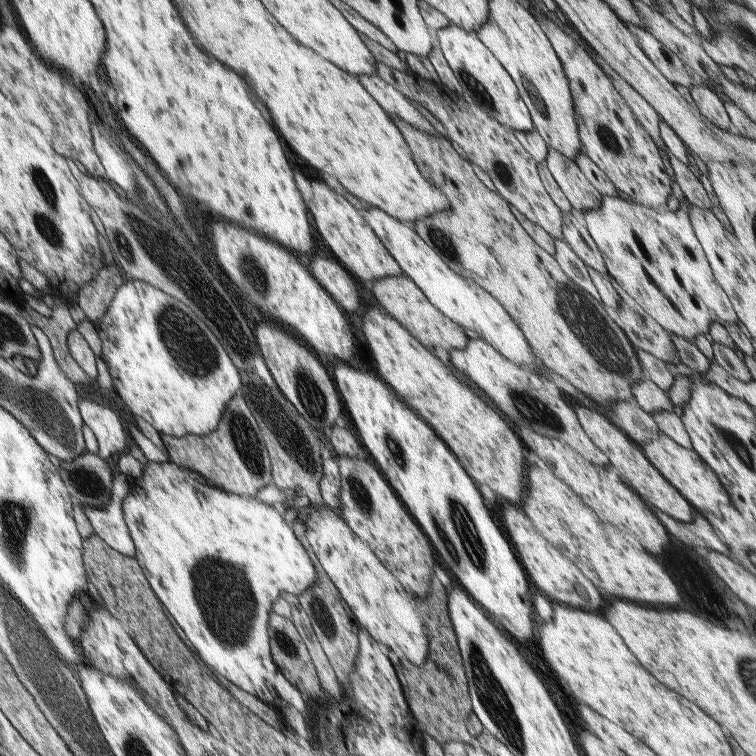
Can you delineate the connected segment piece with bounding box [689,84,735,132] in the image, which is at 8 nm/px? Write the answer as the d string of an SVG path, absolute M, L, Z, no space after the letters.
M701 84L701 86L689 86L689 92L691 92L691 98L693 98L697 110L701 112L701 116L705 116L705 120L719 126L725 132L735 132L733 124L729 122L725 110L723 110L723 104L721 104L723 100L713 90L709 90Z

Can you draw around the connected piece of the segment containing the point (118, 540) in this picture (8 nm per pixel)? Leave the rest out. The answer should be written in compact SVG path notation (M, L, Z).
M115 472L113 474L113 486L111 486L111 498L109 504L103 510L95 510L89 506L81 506L83 514L91 522L95 534L103 538L107 546L117 550L119 554L127 558L135 558L135 544L129 536L129 528L123 518L123 500L131 494L131 480L125 474Z

